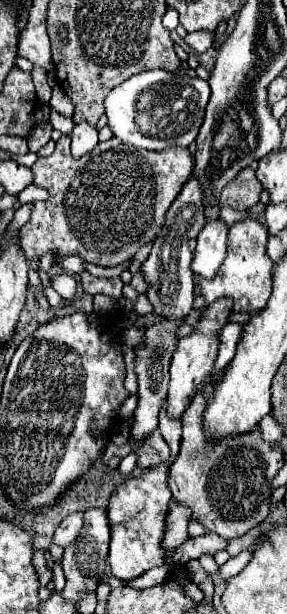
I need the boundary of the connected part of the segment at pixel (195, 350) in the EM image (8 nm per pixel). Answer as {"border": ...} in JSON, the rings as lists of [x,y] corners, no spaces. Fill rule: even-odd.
{"border":[[[221,298],[205,308],[199,322],[193,326],[193,332],[187,338],[179,338],[171,358],[171,382],[169,382],[169,414],[171,416],[181,416],[185,412],[185,408],[189,406],[189,396],[213,370],[213,364],[217,360],[217,348],[219,348],[219,330],[229,322],[231,314],[233,314],[231,300]]]}

